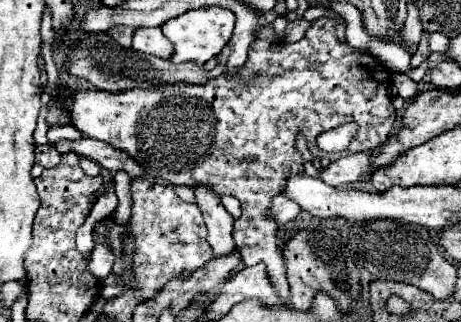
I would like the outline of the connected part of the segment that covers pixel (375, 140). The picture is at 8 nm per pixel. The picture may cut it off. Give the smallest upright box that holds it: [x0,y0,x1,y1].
[63,17,397,305]

